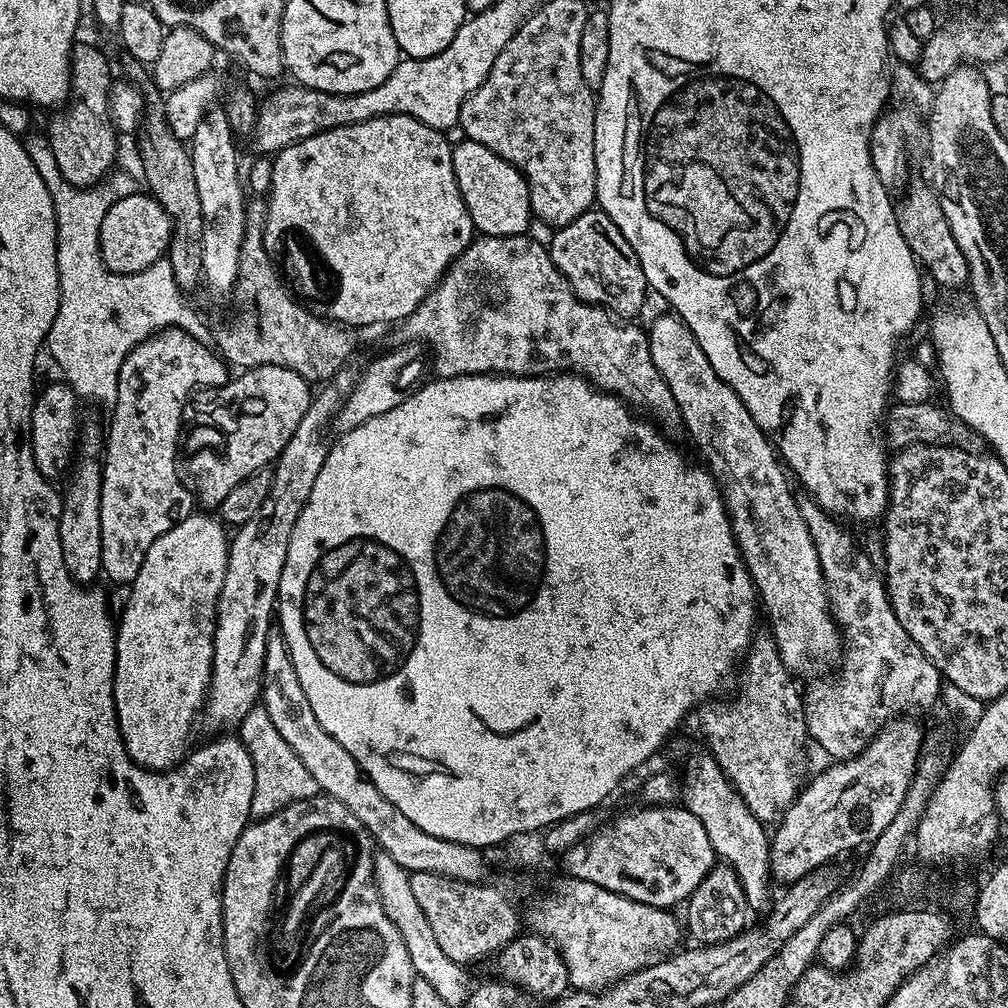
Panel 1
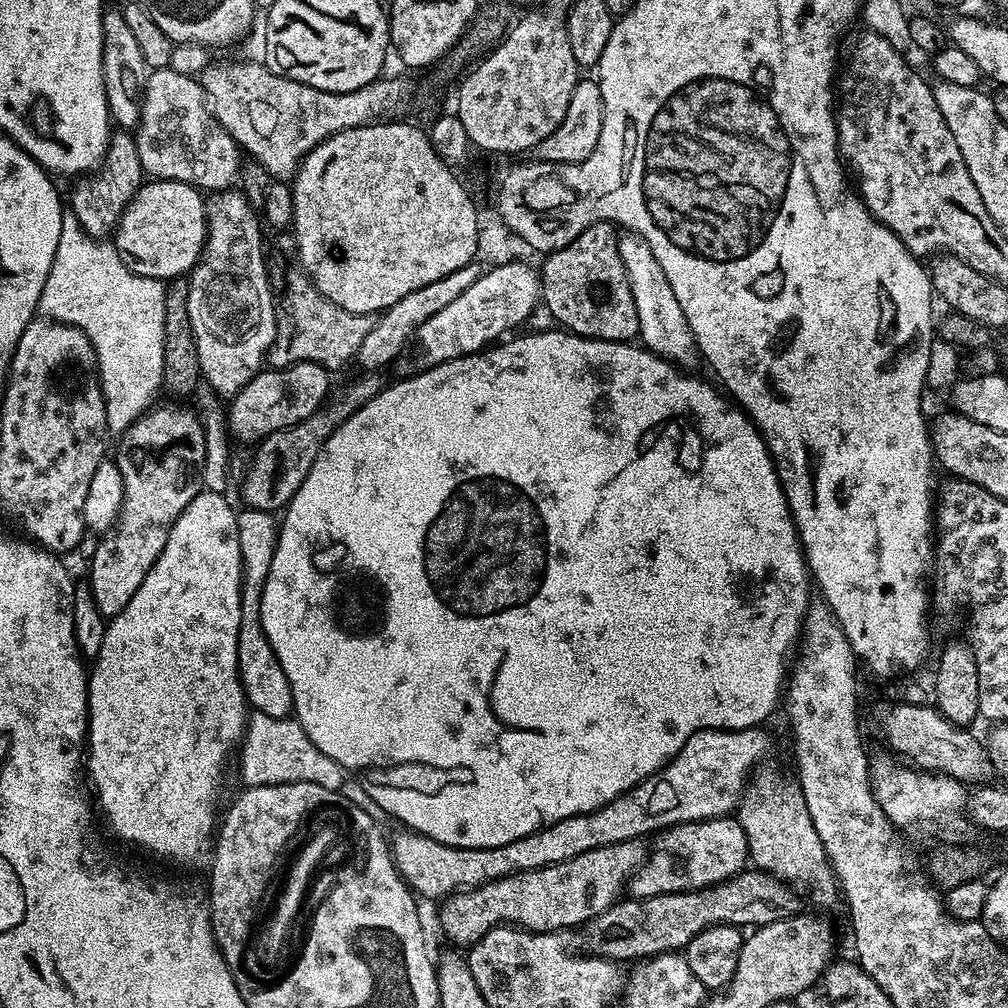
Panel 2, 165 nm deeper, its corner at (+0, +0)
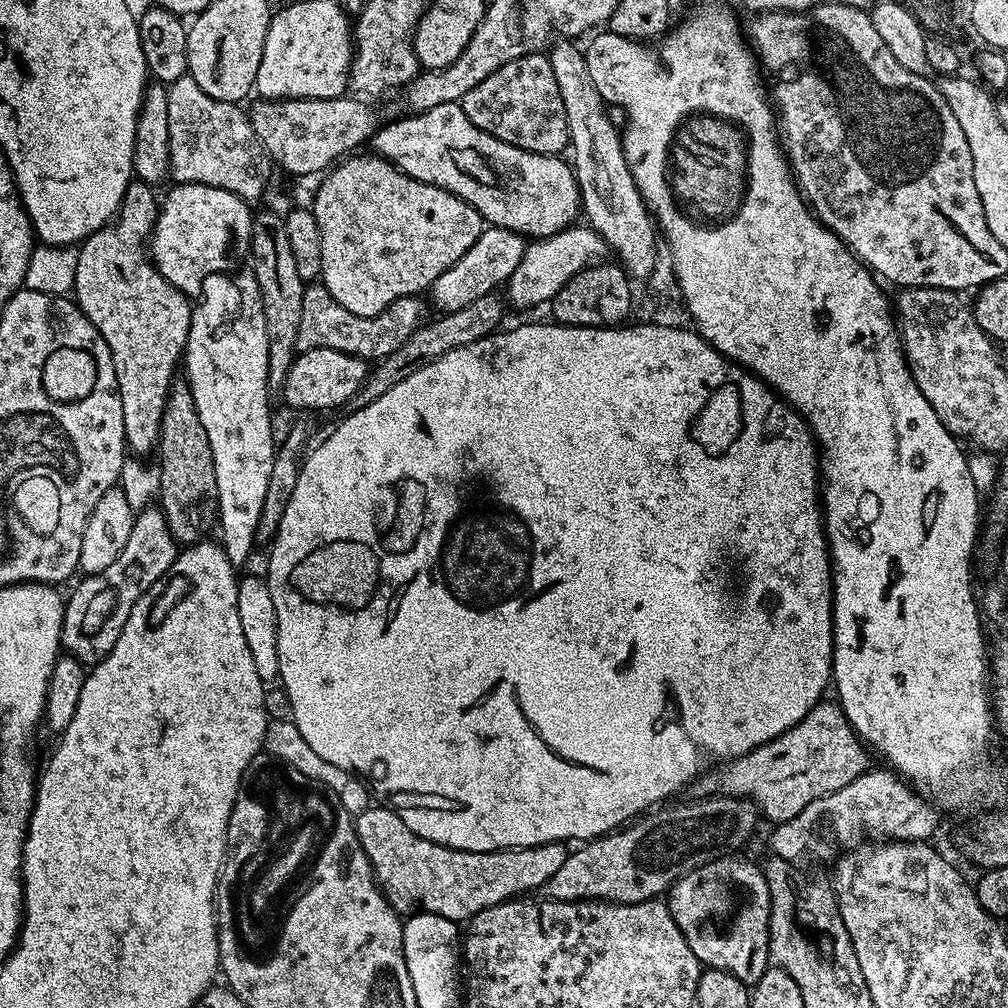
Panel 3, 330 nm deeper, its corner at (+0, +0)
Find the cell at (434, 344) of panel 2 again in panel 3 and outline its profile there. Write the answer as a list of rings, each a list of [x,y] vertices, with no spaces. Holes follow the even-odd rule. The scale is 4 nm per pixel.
[[[587,226],[564,228],[558,234],[536,238],[524,249],[522,262],[518,262],[518,270],[508,279],[506,285],[506,300],[516,308],[536,308],[539,304],[547,305],[578,274],[589,264],[605,259],[606,245],[604,239]]]

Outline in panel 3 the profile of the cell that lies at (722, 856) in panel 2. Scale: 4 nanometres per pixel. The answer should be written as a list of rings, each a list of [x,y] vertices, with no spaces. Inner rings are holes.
[[[729,854],[690,870],[672,883],[666,903],[678,930],[682,930],[682,938],[686,938],[701,965],[734,974],[749,986],[770,967],[770,886],[759,863],[747,860],[744,854]]]

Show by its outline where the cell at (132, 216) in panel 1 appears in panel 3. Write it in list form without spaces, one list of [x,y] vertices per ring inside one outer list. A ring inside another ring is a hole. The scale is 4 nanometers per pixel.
[[[176,184],[172,186],[172,189],[168,192],[168,197],[163,197],[162,203],[159,205],[156,213],[156,225],[152,231],[150,237],[150,259],[153,264],[156,265],[156,269],[162,274],[162,278],[166,278],[166,282],[170,282],[180,292],[184,293],[189,298],[199,297],[202,290],[202,282],[210,274],[218,274],[219,272],[227,273],[229,270],[237,267],[236,259],[239,256],[247,257],[250,252],[250,245],[252,243],[252,217],[254,215],[249,201],[244,200],[238,194],[234,194],[230,190],[222,190],[221,188],[215,188],[214,186],[206,186],[205,184]]]

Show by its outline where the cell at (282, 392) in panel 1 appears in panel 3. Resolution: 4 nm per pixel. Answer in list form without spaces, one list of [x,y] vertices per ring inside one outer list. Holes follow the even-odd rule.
[[[311,348],[297,355],[286,374],[282,399],[292,408],[309,408],[320,412],[323,408],[340,408],[347,405],[353,394],[364,385],[369,365],[350,354],[329,348]]]

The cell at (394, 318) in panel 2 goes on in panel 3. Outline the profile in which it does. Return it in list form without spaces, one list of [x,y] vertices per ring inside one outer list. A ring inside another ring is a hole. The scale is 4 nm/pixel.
[[[485,227],[480,233],[478,242],[474,242],[474,246],[470,246],[470,250],[466,250],[466,254],[458,258],[458,262],[450,266],[450,270],[446,270],[446,274],[442,274],[432,283],[430,297],[432,296],[433,306],[440,308],[436,310],[441,313],[462,310],[462,306],[470,306],[470,302],[478,302],[482,294],[490,294],[507,285],[514,270],[518,270],[518,262],[522,262],[525,247],[525,237],[519,232]]]

